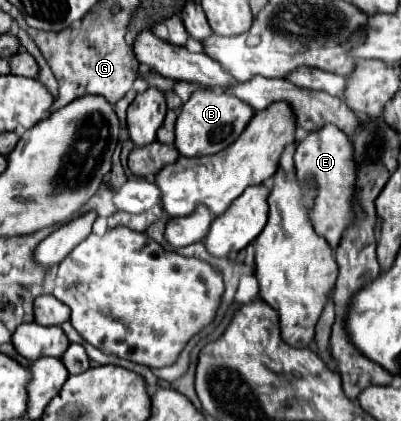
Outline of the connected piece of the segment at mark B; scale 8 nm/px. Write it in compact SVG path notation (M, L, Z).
M197 88L189 100L181 106L175 126L175 148L181 156L209 156L233 144L253 118L253 108L239 98L221 90Z

